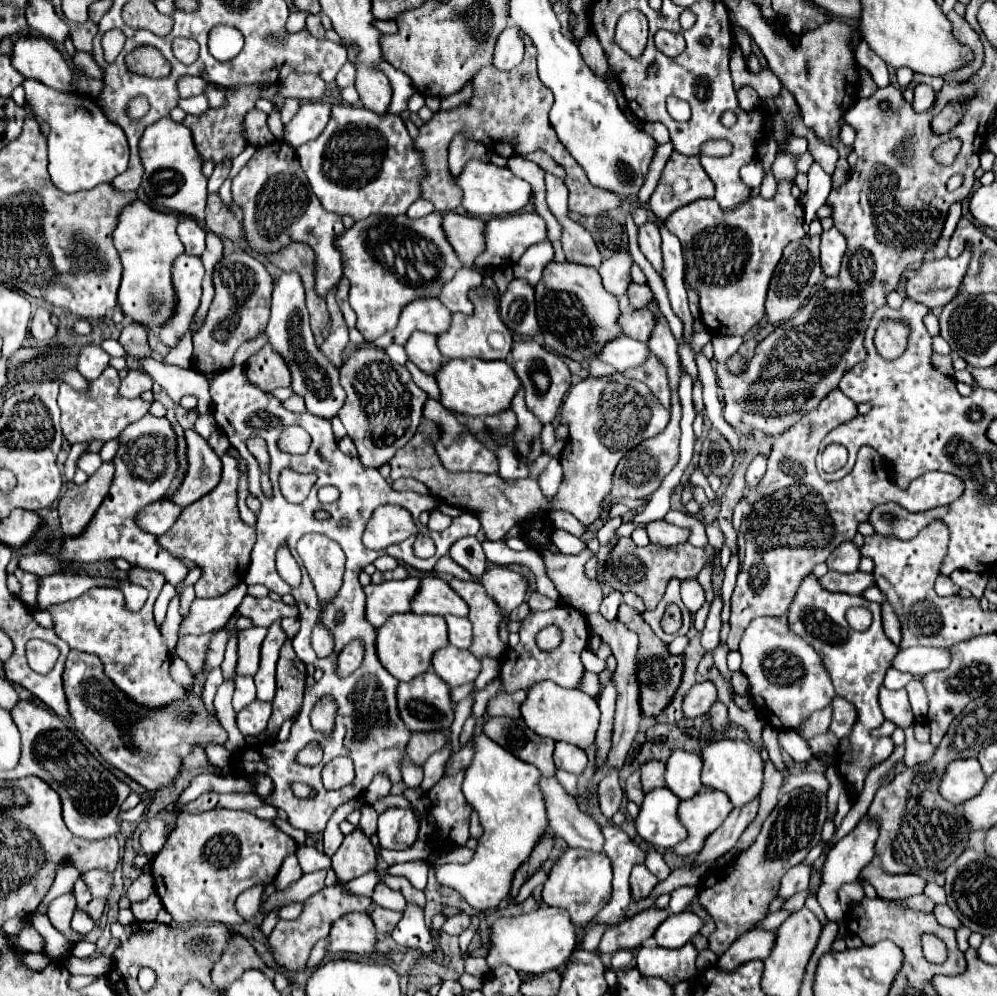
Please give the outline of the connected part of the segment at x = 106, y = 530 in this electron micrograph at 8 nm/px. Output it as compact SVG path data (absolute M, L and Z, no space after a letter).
M144 415L144 419L138 419L136 423L130 423L118 437L120 447L116 457L112 459L116 471L110 485L108 495L104 497L104 503L98 507L96 515L90 519L88 527L80 535L64 537L60 541L58 555L38 553L38 555L24 555L20 557L18 567L36 575L56 575L62 573L70 565L84 565L104 559L127 560L131 565L158 571L164 575L166 581L174 583L176 587L186 577L186 565L172 555L168 555L166 549L162 549L156 543L156 537L150 533L144 533L136 523L134 515L148 503L158 501L164 497L170 481L174 479L174 473L178 469L176 463L176 439L172 425L166 417L152 417Z

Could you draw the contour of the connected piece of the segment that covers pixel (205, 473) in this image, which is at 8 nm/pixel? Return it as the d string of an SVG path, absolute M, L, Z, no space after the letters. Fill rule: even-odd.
M186 429L184 437L186 437L188 471L184 475L182 485L170 497L170 501L180 507L186 507L204 497L208 491L212 491L222 475L220 457L212 451L208 441L194 429Z

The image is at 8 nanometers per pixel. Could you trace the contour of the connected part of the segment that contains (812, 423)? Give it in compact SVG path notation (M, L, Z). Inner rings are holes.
M832 391L816 411L810 411L800 423L790 427L784 435L780 435L772 447L772 453L768 457L768 471L760 485L746 493L746 497L736 505L734 509L734 529L738 531L738 547L740 547L740 571L736 589L732 593L732 615L730 615L730 635L728 635L728 647L732 651L738 649L740 637L748 623L756 617L764 615L786 615L788 603L792 601L800 581L818 565L824 563L832 549L836 549L840 543L850 541L860 523L868 521L870 511L874 511L882 503L898 503L904 509L932 509L938 505L950 505L964 493L962 479L956 479L956 475L950 473L926 473L924 477L918 477L906 491L898 489L890 479L888 471L884 467L882 457L869 446L862 446L857 454L854 471L850 471L840 481L822 481L814 457L818 453L818 445L822 437L838 427L840 423L846 423L858 415L856 403L850 401L842 391Z

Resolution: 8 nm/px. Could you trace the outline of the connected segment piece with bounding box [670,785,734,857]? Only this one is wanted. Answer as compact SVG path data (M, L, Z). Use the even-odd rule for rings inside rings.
M700 787L700 791L678 805L678 819L686 827L688 837L680 841L674 849L674 855L698 855L708 839L730 815L732 803L728 803L728 795L724 791L716 791L714 787Z

